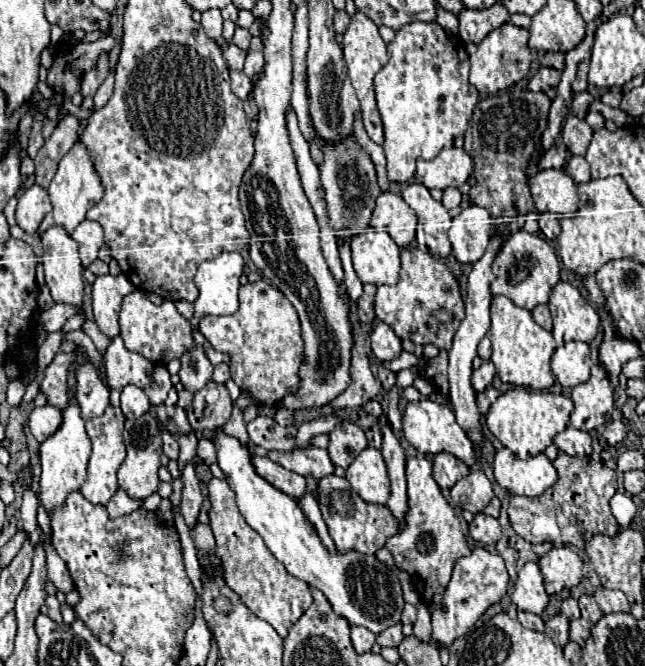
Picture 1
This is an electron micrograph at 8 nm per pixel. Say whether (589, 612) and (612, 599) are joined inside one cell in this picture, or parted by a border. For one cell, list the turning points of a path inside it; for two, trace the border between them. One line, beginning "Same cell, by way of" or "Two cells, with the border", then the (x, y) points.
Two cells, with the border (593, 595), (595, 597), (595, 600), (599, 603), (599, 606), (601, 607), (601, 610), (604, 612), (604, 614)

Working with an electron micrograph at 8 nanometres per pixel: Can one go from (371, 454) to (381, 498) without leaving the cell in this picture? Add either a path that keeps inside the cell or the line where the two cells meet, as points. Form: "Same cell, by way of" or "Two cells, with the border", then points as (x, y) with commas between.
Same cell, by way of (371, 469), (377, 480)

